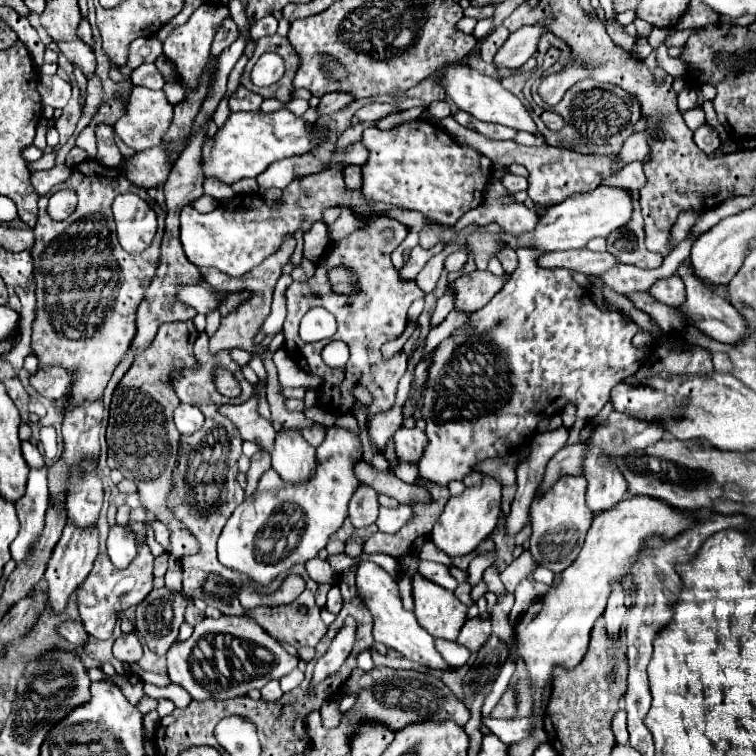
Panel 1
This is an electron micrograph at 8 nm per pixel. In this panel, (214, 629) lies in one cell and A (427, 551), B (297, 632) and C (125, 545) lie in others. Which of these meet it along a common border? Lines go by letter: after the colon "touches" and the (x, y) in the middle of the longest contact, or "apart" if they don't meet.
A: apart
B: touches (262, 627)
C: apart

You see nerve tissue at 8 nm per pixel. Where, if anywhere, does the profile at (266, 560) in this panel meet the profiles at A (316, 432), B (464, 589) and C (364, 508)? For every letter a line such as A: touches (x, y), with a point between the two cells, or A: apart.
A: touches (324, 436)
B: apart
C: touches (350, 498)

